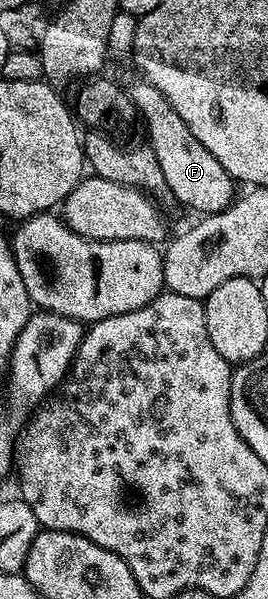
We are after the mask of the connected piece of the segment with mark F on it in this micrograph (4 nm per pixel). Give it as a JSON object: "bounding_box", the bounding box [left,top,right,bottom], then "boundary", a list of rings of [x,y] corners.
{"bounding_box":[126,76,237,216],"boundary":[[[139,76],[136,82],[126,83],[127,95],[133,100],[138,117],[147,125],[146,141],[157,156],[157,164],[161,164],[161,172],[165,175],[165,184],[169,184],[169,192],[176,203],[196,210],[196,215],[206,216],[221,212],[231,205],[237,197],[237,183],[234,178],[221,168],[217,156],[189,132],[189,124],[177,116],[177,108],[153,88],[147,79]]]}

